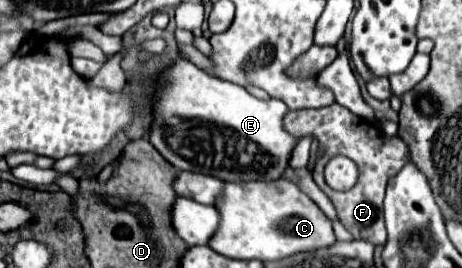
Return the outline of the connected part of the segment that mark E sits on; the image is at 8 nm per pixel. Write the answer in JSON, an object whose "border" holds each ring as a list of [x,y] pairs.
{"border":[[[181,59],[159,79],[155,119],[149,141],[179,171],[203,173],[229,183],[277,181],[289,167],[291,153],[299,141],[295,135],[287,133],[283,125],[283,117],[287,111],[289,109],[281,99],[257,99],[243,87],[213,77],[193,63]]]}

